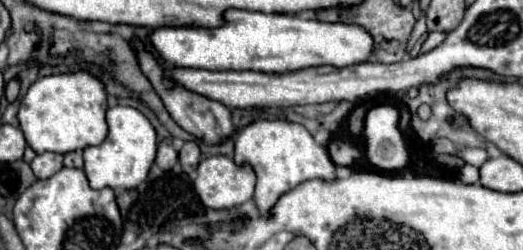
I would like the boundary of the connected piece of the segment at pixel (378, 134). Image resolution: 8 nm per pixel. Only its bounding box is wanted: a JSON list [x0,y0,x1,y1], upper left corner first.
[361,105,409,173]

